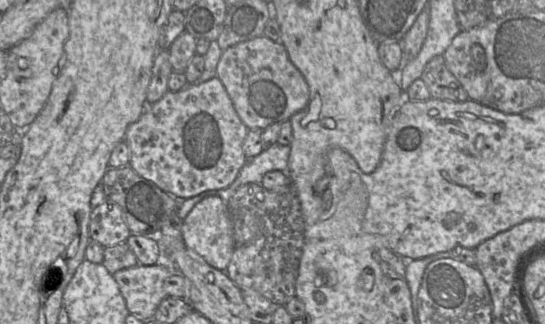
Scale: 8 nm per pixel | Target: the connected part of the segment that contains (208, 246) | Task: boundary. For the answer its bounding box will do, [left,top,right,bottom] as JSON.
[182,196,234,270]

